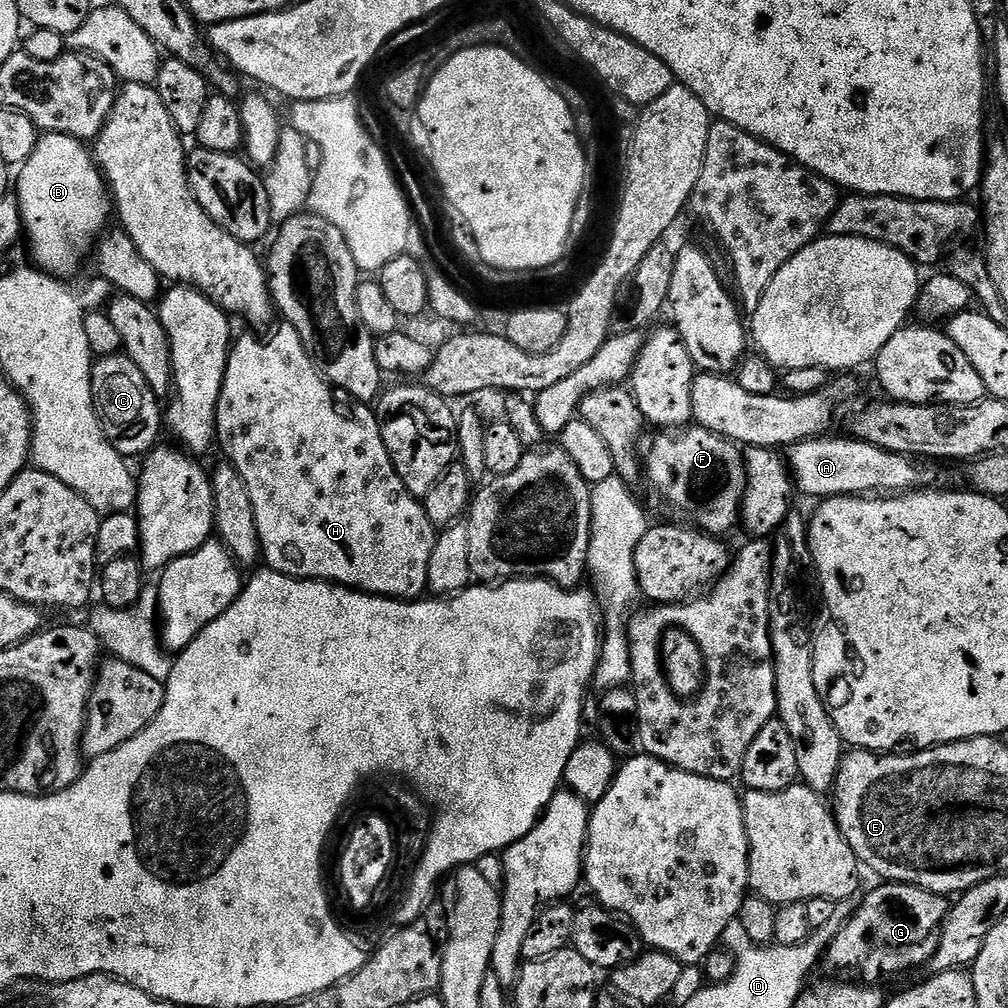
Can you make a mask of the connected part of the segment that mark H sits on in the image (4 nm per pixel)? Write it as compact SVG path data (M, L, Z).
M287 322L281 325L281 328L269 340L255 340L252 336L244 336L240 341L237 339L231 345L224 385L220 391L216 411L218 448L228 455L225 457L238 470L242 482L246 482L250 502L254 506L254 522L258 522L258 538L263 559L273 572L280 572L284 576L294 576L297 580L326 580L330 584L338 584L374 596L415 602L425 595L428 588L428 567L430 554L434 554L437 529L432 527L423 503L417 497L412 496L410 490L406 490L402 478L398 478L398 470L394 470L394 462L390 462L386 442L382 442L380 421L372 414L368 414L365 420L351 420L336 405L329 381L322 375L319 367L315 368L312 365L315 364L313 357L308 355L302 338L294 330L294 326Z

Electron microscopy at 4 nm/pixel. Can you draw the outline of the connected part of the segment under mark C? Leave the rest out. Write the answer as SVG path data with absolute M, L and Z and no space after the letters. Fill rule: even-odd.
M126 354L115 356L102 356L92 366L92 397L94 398L94 410L100 419L100 425L105 438L118 450L118 454L125 458L140 456L144 458L157 447L160 436L160 424L162 428L162 404L156 392L148 385L142 370Z

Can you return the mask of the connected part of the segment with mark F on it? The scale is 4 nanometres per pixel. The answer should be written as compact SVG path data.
M689 426L675 434L660 434L652 444L652 449L646 452L646 480L652 483L652 488L677 512L685 516L691 527L717 538L723 537L732 527L742 520L744 507L744 491L748 488L748 475L744 469L744 452L741 445L725 436L714 434L699 426Z

